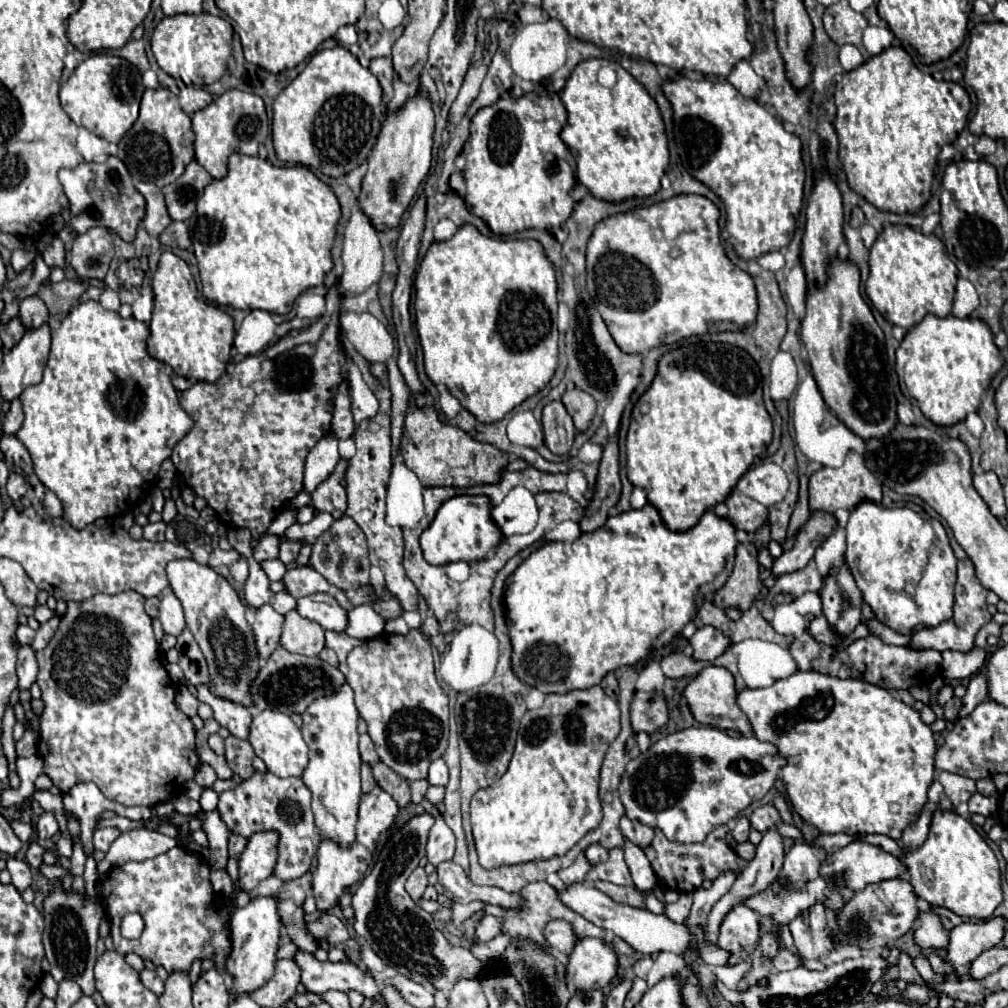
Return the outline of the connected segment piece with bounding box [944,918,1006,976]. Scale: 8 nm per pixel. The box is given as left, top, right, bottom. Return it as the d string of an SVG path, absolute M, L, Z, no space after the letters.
M990 918L982 922L964 922L948 932L946 956L944 960L954 968L958 976L968 974L970 962L980 956L980 952L1000 944L1004 936L1004 918Z

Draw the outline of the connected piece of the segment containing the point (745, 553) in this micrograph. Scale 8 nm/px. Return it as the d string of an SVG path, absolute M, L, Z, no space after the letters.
M738 544L736 564L728 582L714 594L714 604L722 610L738 608L748 610L762 590L760 564L754 544Z

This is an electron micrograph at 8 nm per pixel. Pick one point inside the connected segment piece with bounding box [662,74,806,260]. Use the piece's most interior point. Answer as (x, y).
(729, 142)

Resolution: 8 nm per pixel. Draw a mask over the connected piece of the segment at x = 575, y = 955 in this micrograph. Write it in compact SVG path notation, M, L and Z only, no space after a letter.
M582 938L566 964L566 980L578 990L596 990L612 982L618 958L610 944L600 938Z

